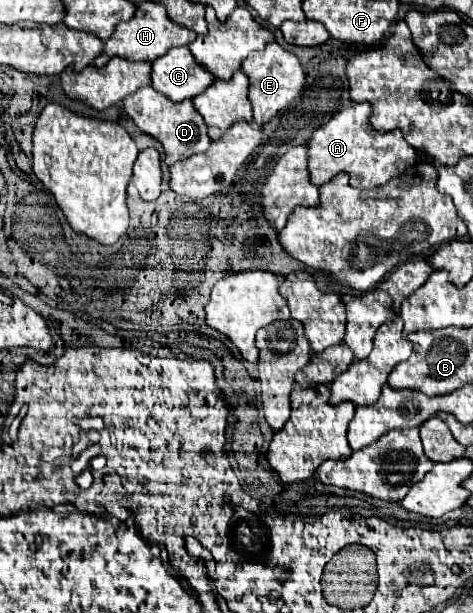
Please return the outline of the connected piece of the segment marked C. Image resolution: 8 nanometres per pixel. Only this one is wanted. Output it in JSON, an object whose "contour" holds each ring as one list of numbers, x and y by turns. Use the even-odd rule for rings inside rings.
{"contour":[[189,47,169,49,163,57,153,61,151,87,167,95,171,101,193,99,207,89,215,77,195,61]]}

